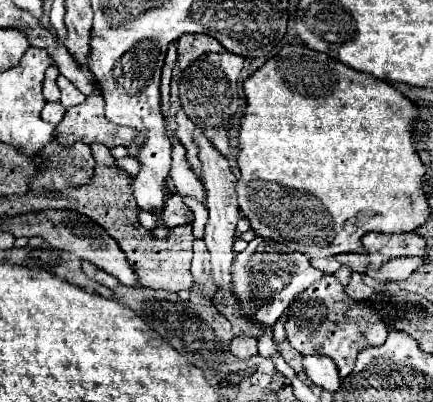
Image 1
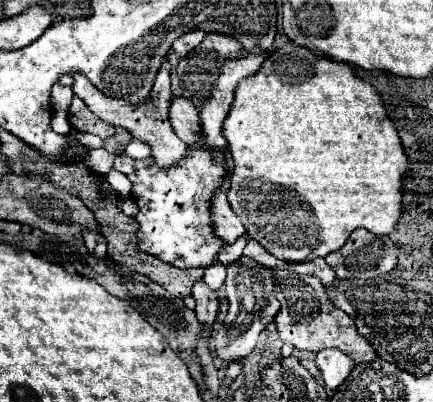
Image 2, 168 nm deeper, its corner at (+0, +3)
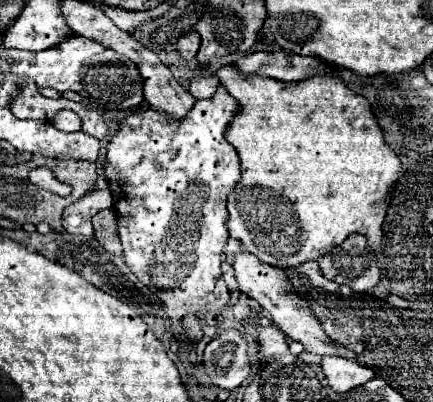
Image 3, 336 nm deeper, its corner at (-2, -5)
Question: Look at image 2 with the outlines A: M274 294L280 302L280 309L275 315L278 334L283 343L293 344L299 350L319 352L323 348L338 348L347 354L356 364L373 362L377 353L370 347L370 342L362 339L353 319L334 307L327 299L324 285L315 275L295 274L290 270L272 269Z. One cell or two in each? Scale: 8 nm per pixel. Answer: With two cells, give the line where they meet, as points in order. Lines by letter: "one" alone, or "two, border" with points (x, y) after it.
A: one

